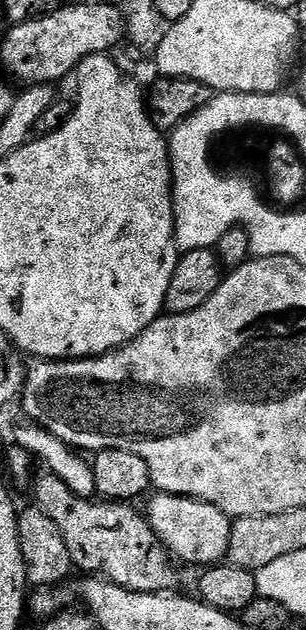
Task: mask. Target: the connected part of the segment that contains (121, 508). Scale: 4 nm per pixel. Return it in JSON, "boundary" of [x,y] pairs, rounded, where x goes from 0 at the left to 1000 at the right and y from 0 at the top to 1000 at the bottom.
{"boundary":[[[157,748],[124,749],[105,759],[105,783],[121,794],[111,795],[118,806],[141,810],[173,825],[180,837],[193,837],[193,849],[206,849],[206,862],[219,862],[219,875],[232,875],[242,898],[255,905],[268,903],[268,911],[314,913],[444,941],[562,941],[582,933],[578,927],[592,922],[578,911],[582,898],[559,889],[552,873],[526,863],[484,825],[464,816],[458,821],[431,800],[261,789],[232,779],[232,773],[219,773],[219,767],[206,767],[206,760],[193,760],[193,754]]]}

